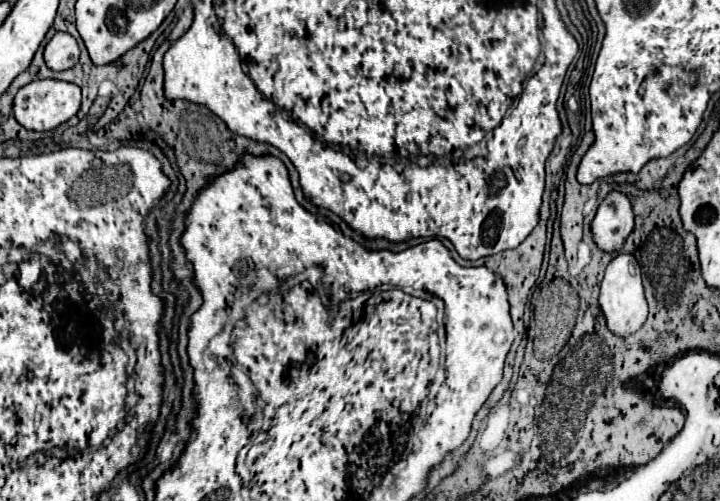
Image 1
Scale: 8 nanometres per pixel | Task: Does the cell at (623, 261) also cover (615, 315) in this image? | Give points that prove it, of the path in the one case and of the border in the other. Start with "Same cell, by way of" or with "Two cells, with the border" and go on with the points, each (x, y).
Same cell, by way of (615, 288)

